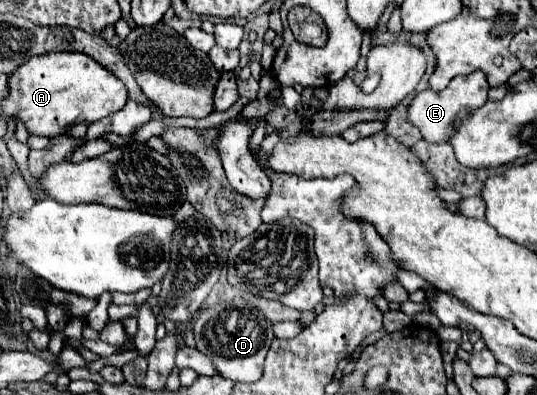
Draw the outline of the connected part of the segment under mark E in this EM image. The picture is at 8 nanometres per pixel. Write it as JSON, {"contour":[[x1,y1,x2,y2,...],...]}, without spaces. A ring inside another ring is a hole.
{"contour":[[472,73,472,75,466,75,466,77,454,77,450,81,450,85,440,91,440,93,434,93,430,89,418,93,414,99,412,99,412,105,408,109,408,121,420,131,422,139,428,141,428,143,448,143,454,133,458,131,458,113,460,109,478,109,482,107,486,101,488,101,488,83,486,83,486,77,482,73]]}

